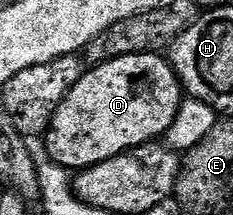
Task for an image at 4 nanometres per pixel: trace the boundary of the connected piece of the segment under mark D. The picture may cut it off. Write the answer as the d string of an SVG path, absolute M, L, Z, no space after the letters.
M140 52L92 65L81 75L79 82L71 86L59 110L55 110L49 130L43 137L43 143L49 147L48 159L68 170L80 170L95 166L99 162L107 162L107 158L115 158L128 148L137 148L140 144L156 141L164 137L175 122L182 99L181 82L164 55Z

